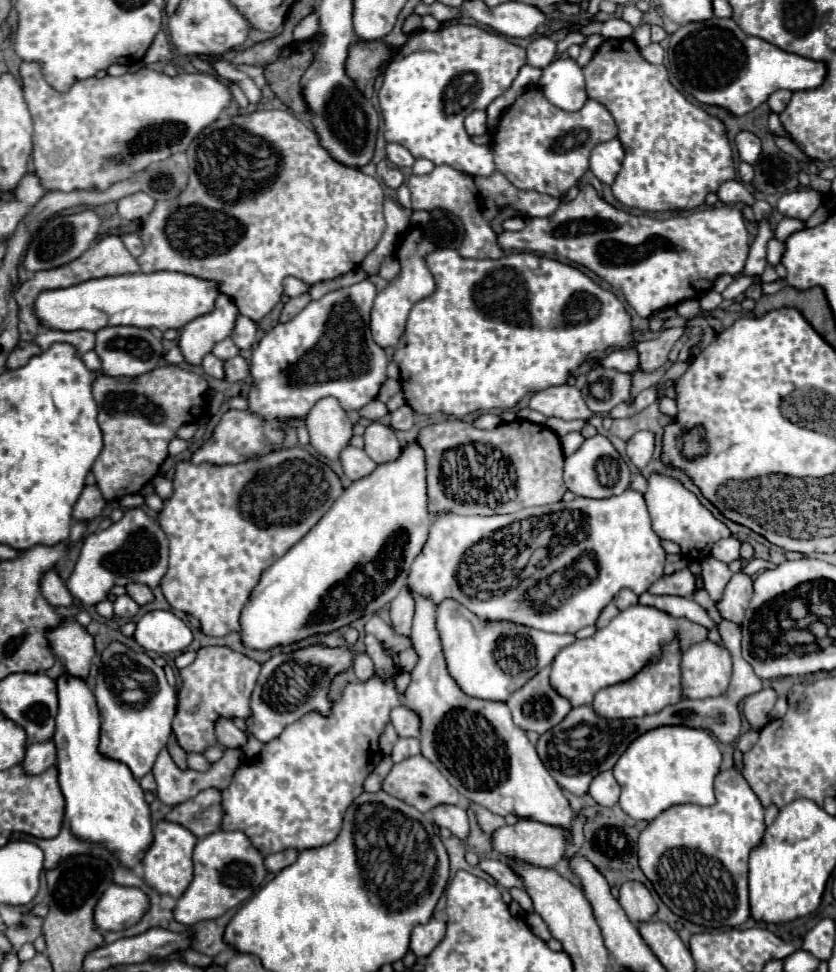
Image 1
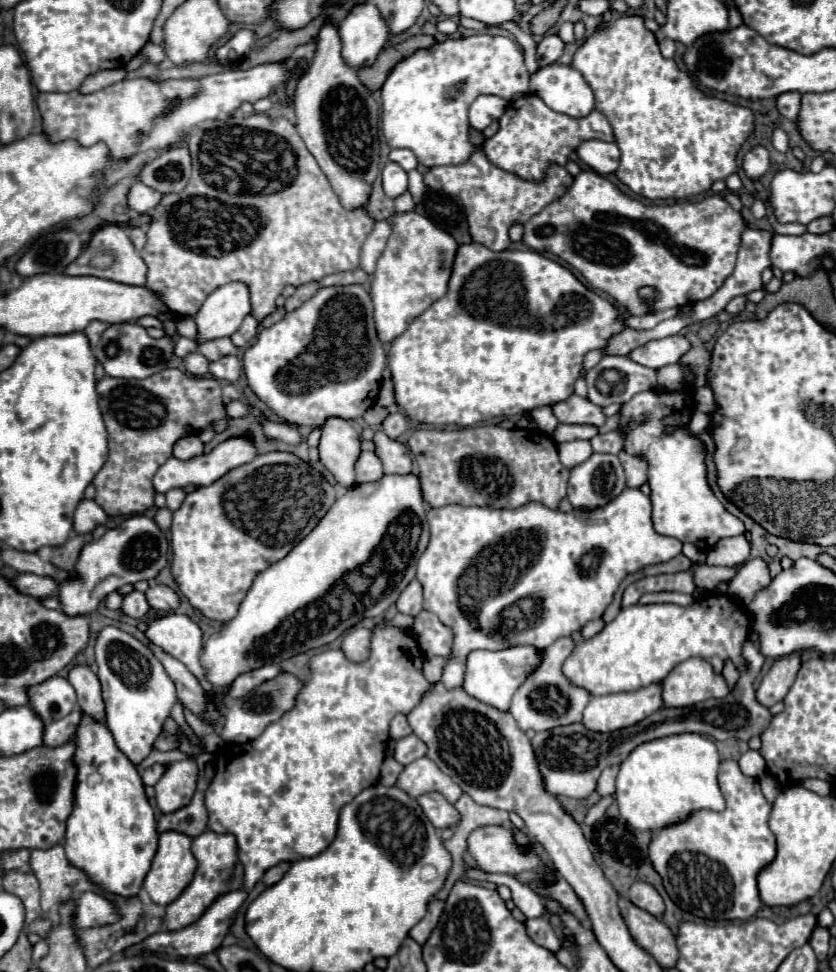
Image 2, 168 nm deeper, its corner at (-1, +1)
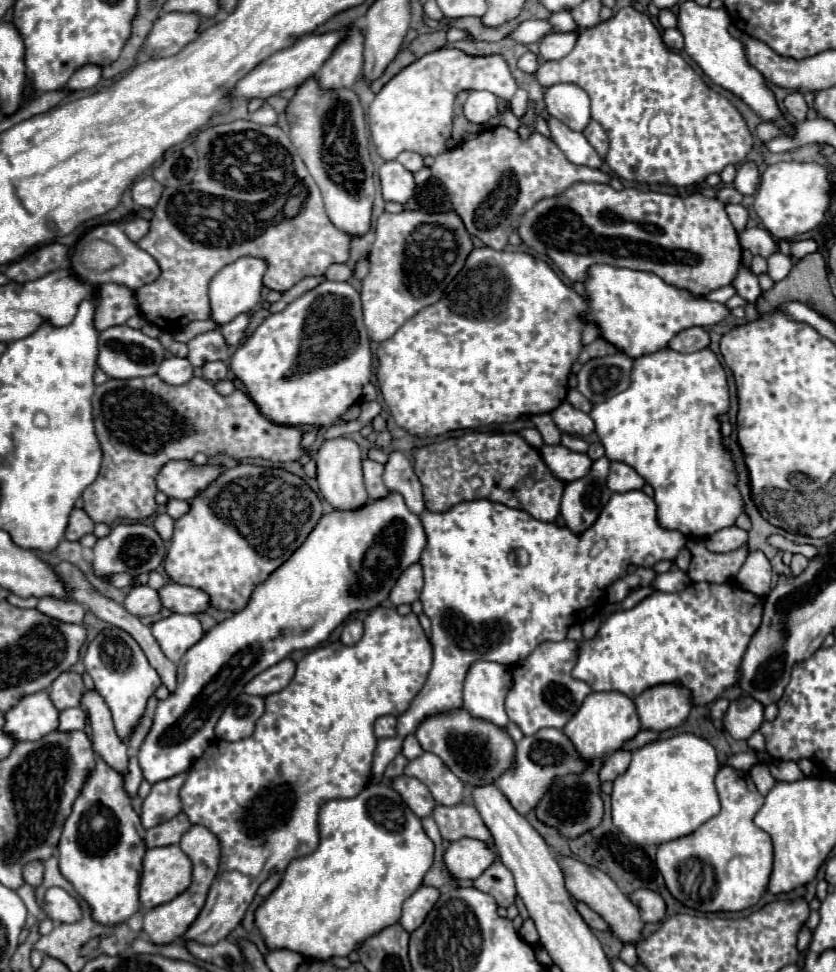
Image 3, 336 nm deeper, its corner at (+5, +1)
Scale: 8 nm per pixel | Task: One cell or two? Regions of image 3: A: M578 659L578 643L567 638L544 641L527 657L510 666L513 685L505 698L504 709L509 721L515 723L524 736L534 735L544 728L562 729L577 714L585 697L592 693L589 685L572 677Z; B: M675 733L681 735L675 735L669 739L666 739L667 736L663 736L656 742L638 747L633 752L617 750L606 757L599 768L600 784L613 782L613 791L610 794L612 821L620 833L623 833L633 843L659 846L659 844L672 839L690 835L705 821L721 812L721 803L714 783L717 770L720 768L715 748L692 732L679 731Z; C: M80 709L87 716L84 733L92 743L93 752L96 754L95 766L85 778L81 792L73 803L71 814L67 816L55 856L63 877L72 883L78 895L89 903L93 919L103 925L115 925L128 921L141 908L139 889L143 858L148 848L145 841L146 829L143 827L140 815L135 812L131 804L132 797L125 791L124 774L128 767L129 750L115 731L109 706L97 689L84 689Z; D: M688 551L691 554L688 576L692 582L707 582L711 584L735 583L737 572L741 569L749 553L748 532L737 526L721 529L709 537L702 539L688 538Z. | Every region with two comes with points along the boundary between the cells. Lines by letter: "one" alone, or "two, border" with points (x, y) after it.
A: one
B: two, border (630, 752), (628, 767), (611, 781)
C: two, border (96, 756), (100, 756), (110, 766), (123, 774)
D: two, border (704, 540), (704, 544), (710, 550), (719, 553), (728, 552), (745, 543), (747, 544)

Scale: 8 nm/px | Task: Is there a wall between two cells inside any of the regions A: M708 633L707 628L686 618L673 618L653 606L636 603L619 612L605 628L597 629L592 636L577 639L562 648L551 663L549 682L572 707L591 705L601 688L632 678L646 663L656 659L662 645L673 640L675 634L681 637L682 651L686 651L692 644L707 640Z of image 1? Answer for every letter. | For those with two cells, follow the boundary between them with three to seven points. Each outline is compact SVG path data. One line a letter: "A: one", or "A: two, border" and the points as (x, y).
A: one

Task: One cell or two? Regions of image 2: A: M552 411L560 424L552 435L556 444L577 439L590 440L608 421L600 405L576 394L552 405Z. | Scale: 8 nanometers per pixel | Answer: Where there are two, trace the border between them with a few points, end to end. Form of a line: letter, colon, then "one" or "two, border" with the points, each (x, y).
A: two, border (560, 424), (592, 424), (597, 428)

